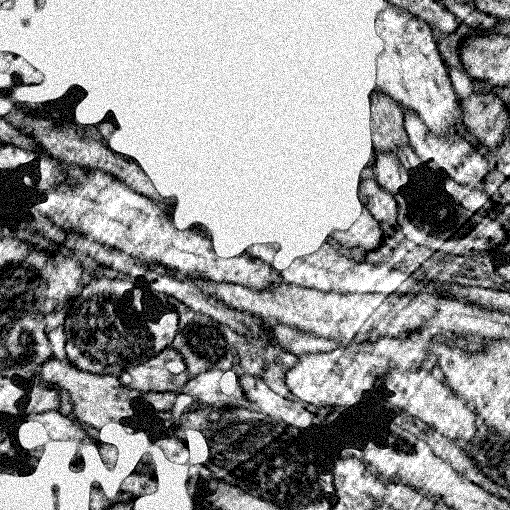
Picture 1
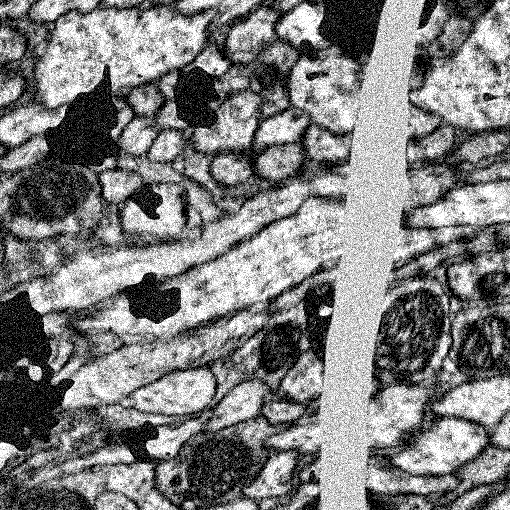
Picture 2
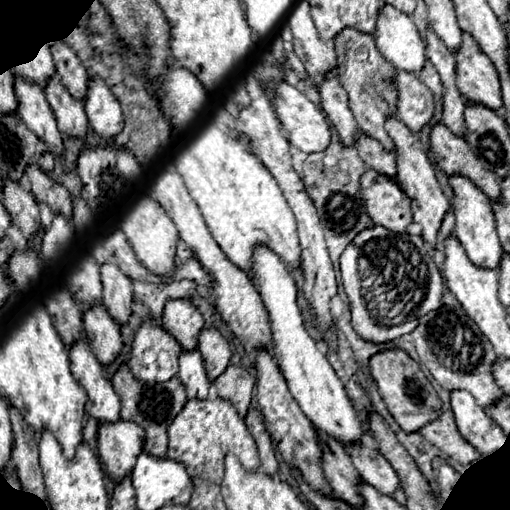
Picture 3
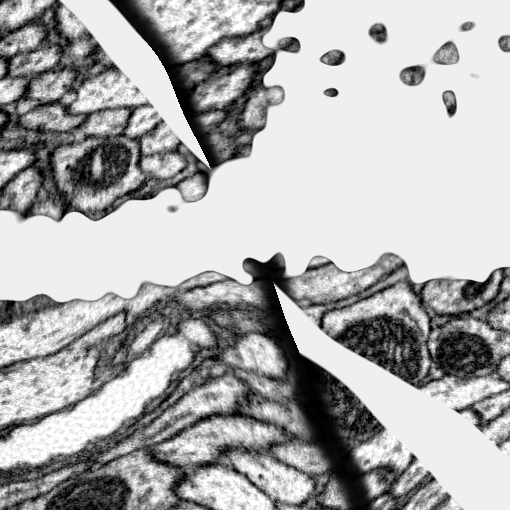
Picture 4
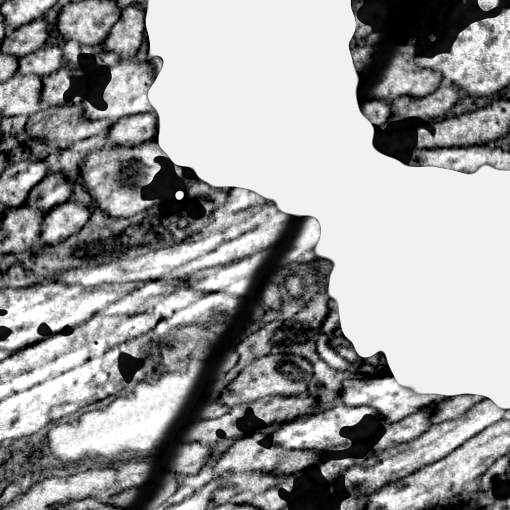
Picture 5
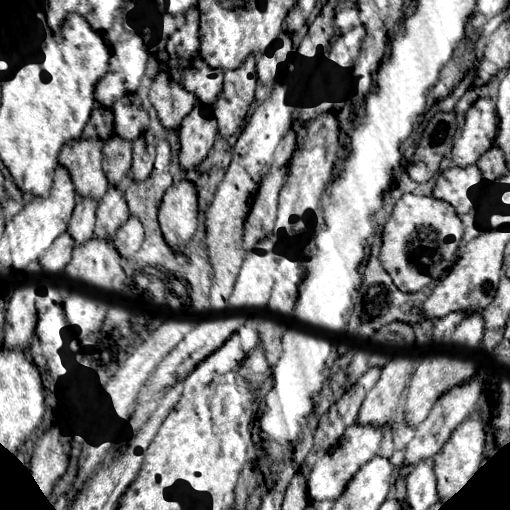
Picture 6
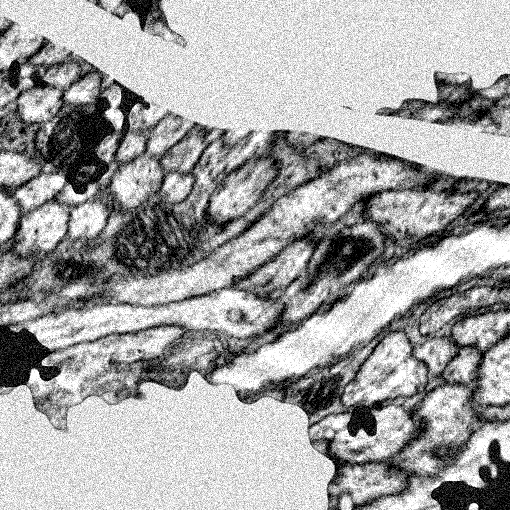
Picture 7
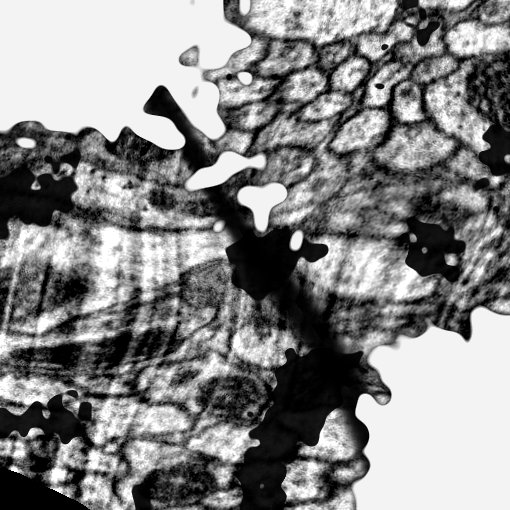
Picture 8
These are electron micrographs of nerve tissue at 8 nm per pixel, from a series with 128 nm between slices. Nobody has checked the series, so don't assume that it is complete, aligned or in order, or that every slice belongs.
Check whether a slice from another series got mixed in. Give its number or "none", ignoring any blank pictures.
none

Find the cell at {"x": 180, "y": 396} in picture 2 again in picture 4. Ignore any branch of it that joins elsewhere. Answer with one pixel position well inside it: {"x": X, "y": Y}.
{"x": 256, "y": 353}

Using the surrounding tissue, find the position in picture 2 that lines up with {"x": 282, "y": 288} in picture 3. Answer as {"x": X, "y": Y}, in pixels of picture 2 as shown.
{"x": 307, "y": 241}

